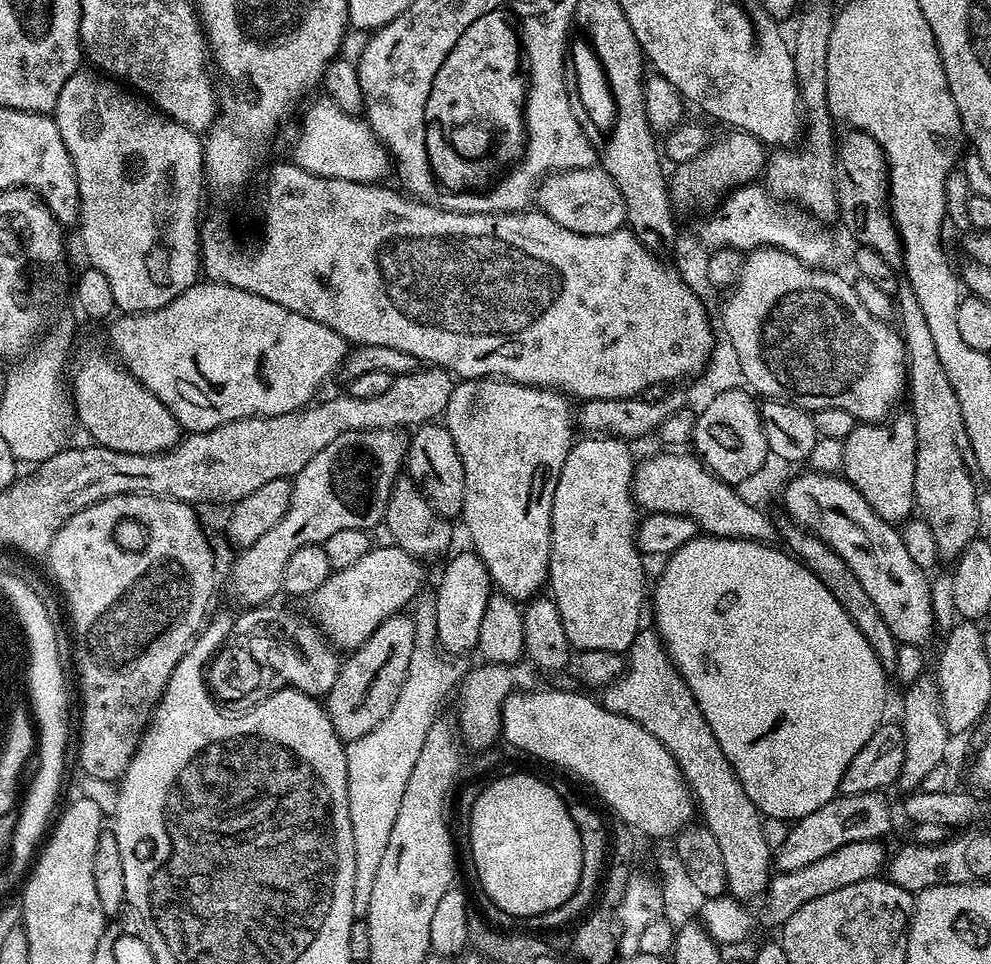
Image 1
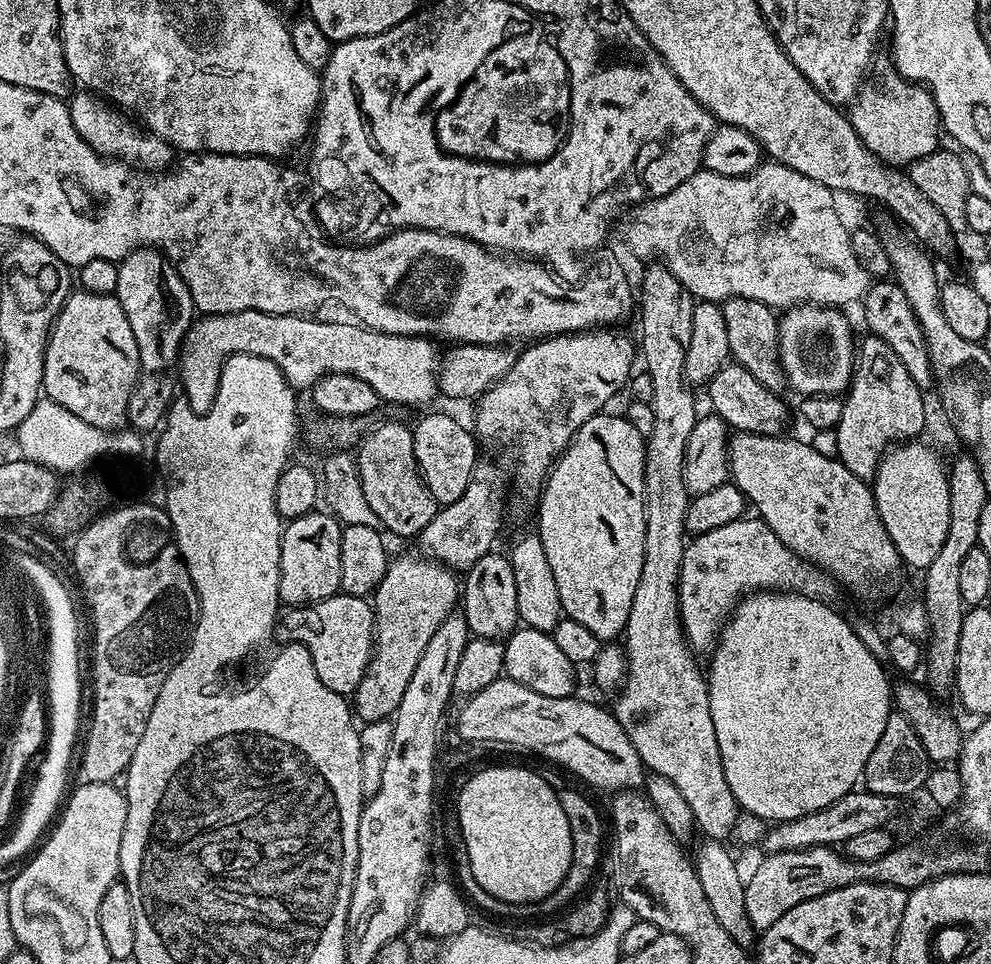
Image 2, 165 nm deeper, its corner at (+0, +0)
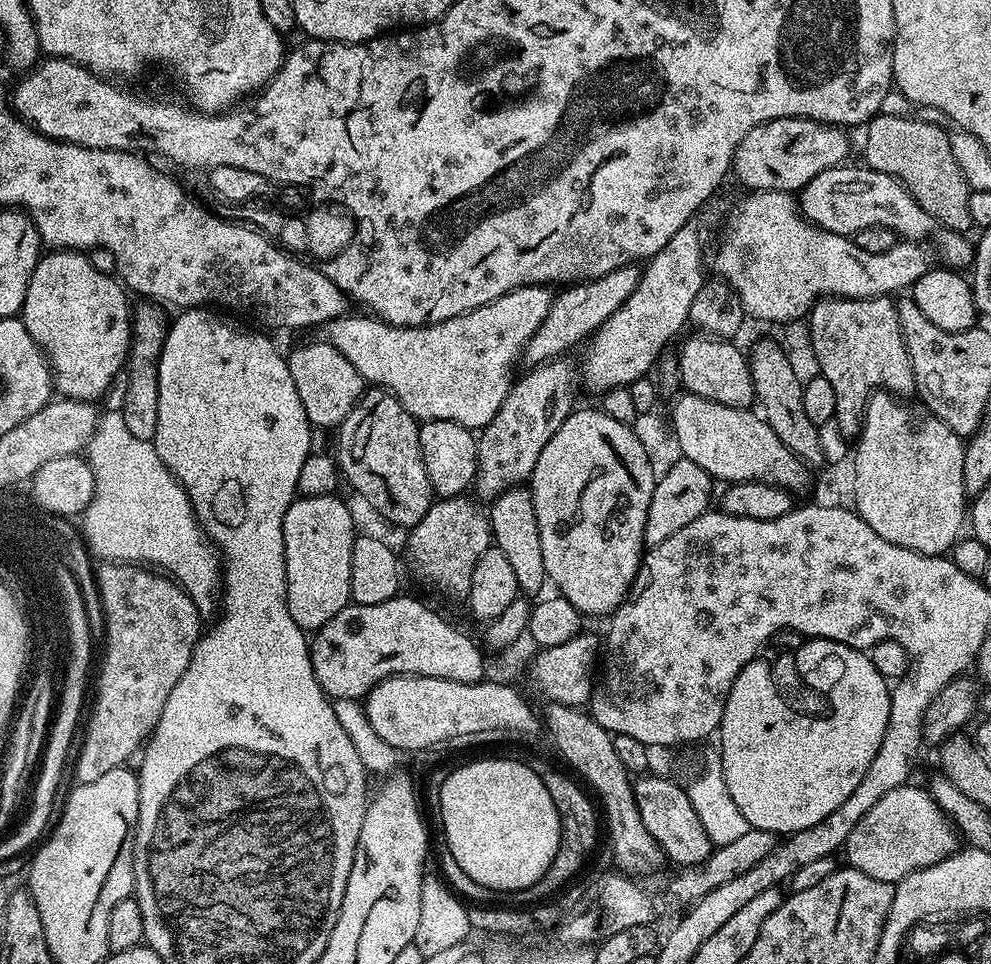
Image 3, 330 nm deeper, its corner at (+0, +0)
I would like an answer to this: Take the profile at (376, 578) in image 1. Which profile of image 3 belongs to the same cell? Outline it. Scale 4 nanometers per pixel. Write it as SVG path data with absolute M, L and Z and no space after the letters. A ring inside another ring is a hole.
M557 358L529 367L527 371L521 380L519 377L513 383L502 406L498 406L498 414L494 414L486 427L479 429L474 492L481 501L491 502L507 488L523 485L531 477L546 442L558 434L558 426L562 426L577 407L578 368L575 363L571 364L568 358Z

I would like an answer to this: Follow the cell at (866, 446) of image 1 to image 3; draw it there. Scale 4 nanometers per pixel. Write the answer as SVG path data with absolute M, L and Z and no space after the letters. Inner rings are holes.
M871 296L865 300L821 298L808 313L807 324L819 375L834 386L834 419L844 436L859 436L864 408L874 390L890 392L897 398L916 396L914 370L900 333L896 300L892 296Z

